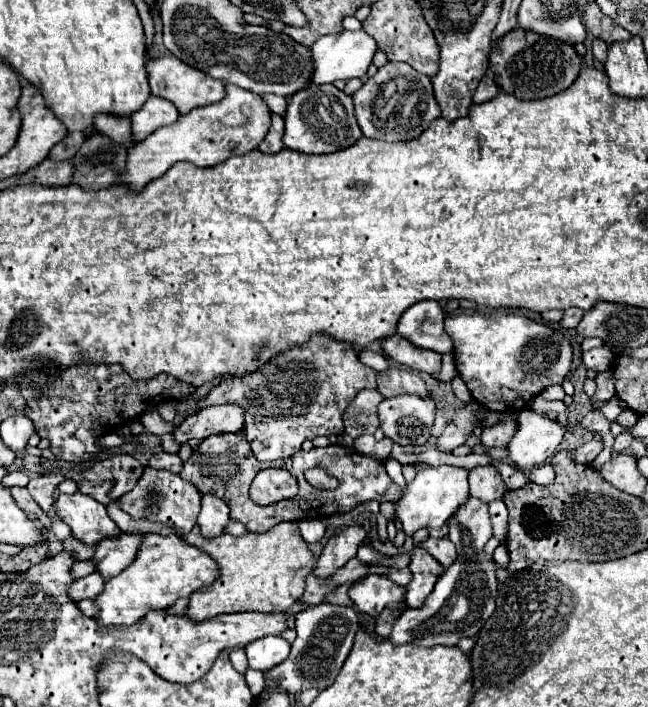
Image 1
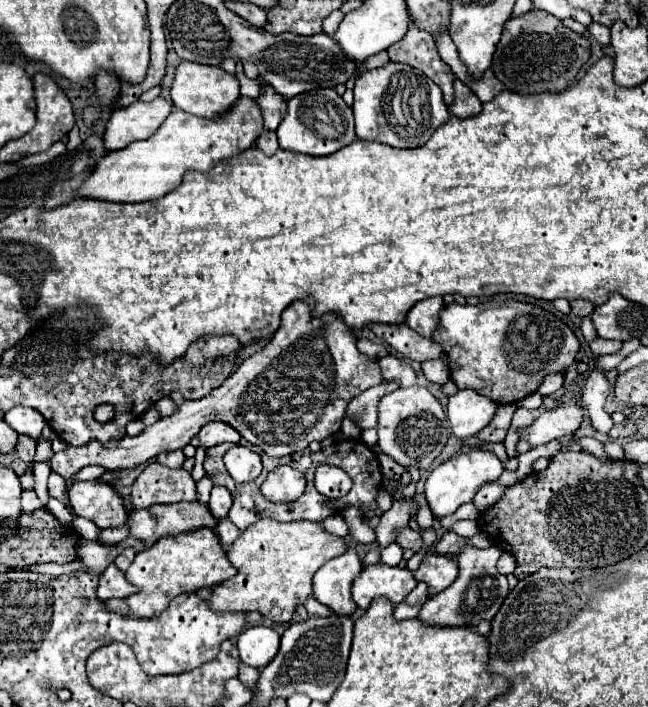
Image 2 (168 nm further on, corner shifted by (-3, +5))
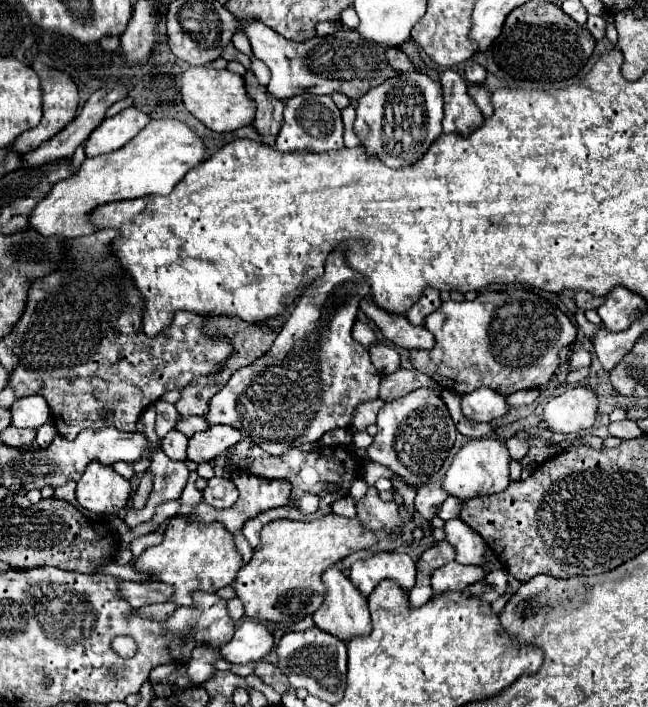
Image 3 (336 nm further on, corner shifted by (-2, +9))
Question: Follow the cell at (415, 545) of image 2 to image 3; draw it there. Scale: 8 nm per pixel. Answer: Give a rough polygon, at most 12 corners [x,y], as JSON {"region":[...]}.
{"region":[[369,487],[357,501],[367,529],[395,531],[403,525],[397,503],[381,501]]}

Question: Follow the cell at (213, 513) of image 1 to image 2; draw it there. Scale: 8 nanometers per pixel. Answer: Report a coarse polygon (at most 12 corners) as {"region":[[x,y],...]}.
{"region":[[214,487],[210,513],[216,521],[228,515],[232,505],[226,487]]}

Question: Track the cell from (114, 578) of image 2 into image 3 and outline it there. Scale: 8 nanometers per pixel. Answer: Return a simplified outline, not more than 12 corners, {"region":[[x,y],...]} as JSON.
{"region":[[119,579],[121,595],[135,609],[171,599],[161,581]]}

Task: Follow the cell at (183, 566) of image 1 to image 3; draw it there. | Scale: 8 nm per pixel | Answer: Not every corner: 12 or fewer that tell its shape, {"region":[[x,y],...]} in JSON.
{"region":[[185,515],[133,561],[175,585],[171,601],[231,585],[243,561],[233,535]]}

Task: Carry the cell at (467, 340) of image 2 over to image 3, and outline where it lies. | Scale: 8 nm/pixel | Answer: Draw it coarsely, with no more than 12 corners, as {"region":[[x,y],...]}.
{"region":[[513,287],[447,301],[417,371],[459,395],[543,387],[573,345],[553,303]]}

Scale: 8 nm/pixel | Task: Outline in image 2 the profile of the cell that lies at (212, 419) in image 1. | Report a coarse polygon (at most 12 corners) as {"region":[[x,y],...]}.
{"region":[[210,421],[190,443],[214,447],[238,443],[240,433],[222,421]]}

